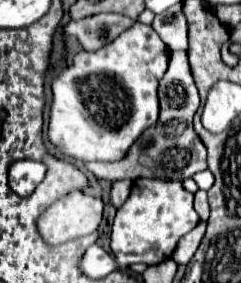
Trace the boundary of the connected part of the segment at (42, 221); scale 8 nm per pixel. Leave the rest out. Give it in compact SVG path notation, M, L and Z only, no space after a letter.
M80 190L58 198L38 218L38 232L48 244L62 244L92 234L102 220L102 200Z

